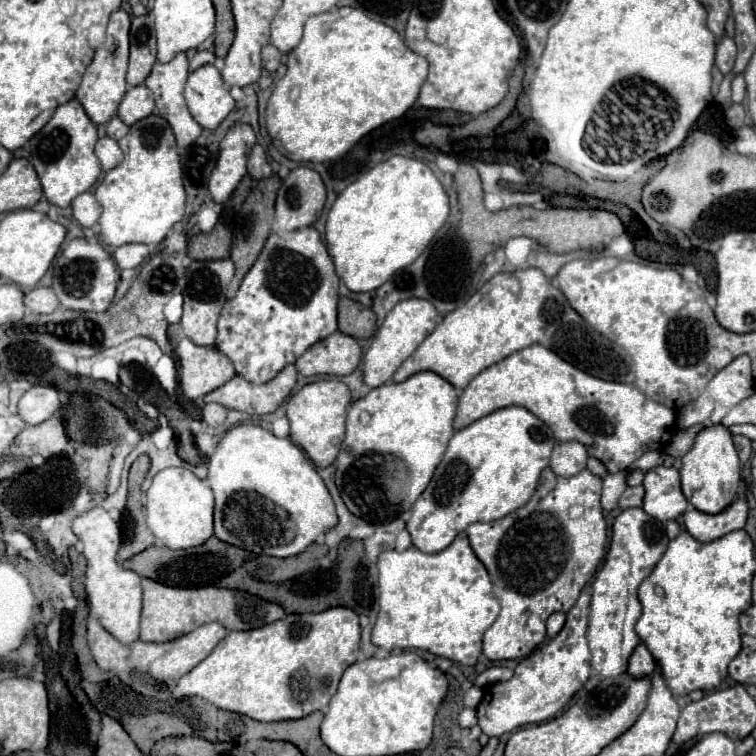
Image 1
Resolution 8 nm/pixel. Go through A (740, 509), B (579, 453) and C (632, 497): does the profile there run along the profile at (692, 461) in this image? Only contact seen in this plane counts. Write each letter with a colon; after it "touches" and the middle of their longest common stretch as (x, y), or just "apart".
A: touches (718, 511)
B: apart
C: apart

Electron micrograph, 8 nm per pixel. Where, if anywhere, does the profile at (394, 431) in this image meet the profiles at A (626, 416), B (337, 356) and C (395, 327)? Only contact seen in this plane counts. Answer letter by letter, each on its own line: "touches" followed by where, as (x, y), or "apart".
A: touches (456, 411)
B: apart
C: touches (380, 385)

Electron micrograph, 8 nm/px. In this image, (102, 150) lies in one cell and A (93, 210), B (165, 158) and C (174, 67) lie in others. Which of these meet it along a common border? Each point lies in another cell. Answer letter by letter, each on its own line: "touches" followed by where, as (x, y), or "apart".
A: apart
B: touches (120, 161)
C: apart

